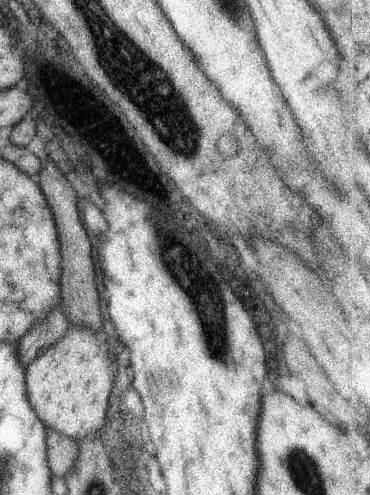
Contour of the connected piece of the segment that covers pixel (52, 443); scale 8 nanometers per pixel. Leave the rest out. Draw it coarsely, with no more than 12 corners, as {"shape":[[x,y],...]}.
{"shape":[[45,428],[47,464],[63,478],[73,468],[76,440]]}

